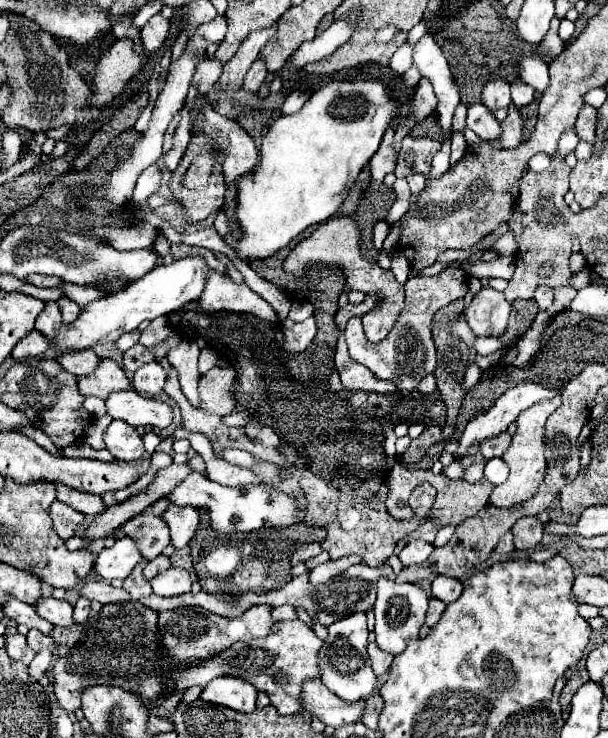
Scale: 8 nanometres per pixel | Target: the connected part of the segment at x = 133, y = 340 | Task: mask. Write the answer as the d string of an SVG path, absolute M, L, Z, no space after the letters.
M133 330L133 332L129 332L129 334L123 334L123 336L115 342L115 346L125 352L125 350L129 350L131 346L135 346L135 344L139 342L139 334L141 334L139 330Z

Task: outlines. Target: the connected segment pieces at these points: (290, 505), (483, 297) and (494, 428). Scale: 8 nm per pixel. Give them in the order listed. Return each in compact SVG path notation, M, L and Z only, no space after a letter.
M191 472L183 482L179 482L173 492L167 496L171 504L177 506L195 506L195 508L207 508L209 510L211 528L219 534L231 534L237 532L239 520L241 530L251 532L259 530L261 526L273 528L273 526L291 526L303 518L303 510L297 506L297 500L291 494L285 494L269 484L257 484L257 486L243 486L243 494L239 488L227 488L217 482L211 482L201 472Z
M483 288L473 296L469 308L465 308L465 318L477 336L503 336L509 312L511 304L505 300L503 292Z
M521 384L515 388L509 388L487 412L477 414L465 428L465 432L459 438L459 448L453 454L457 460L469 456L469 446L475 442L483 442L485 438L499 436L517 420L517 416L531 408L535 402L541 402L545 398L553 398L557 394L555 390L543 388L539 384Z

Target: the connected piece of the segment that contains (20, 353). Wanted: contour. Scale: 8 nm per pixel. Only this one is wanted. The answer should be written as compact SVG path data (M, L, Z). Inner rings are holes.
M33 330L21 342L17 342L17 346L13 348L11 356L15 360L27 360L27 358L43 354L47 348L49 348L49 344L45 342L45 338L41 338L41 334L37 334L37 330Z

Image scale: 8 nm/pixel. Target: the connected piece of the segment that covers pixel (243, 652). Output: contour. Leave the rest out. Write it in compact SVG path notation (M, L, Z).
M301 620L293 622L279 622L275 630L267 638L249 640L249 642L237 642L229 650L223 650L217 654L217 658L209 658L209 662L189 666L183 672L177 668L171 670L173 686L179 690L191 688L195 684L209 684L217 676L225 674L239 674L241 678L253 682L261 692L265 692L271 700L271 704L279 710L279 714L295 714L301 710L301 694L303 694L303 682L311 678L319 678L319 652L325 646L317 634L307 628Z

